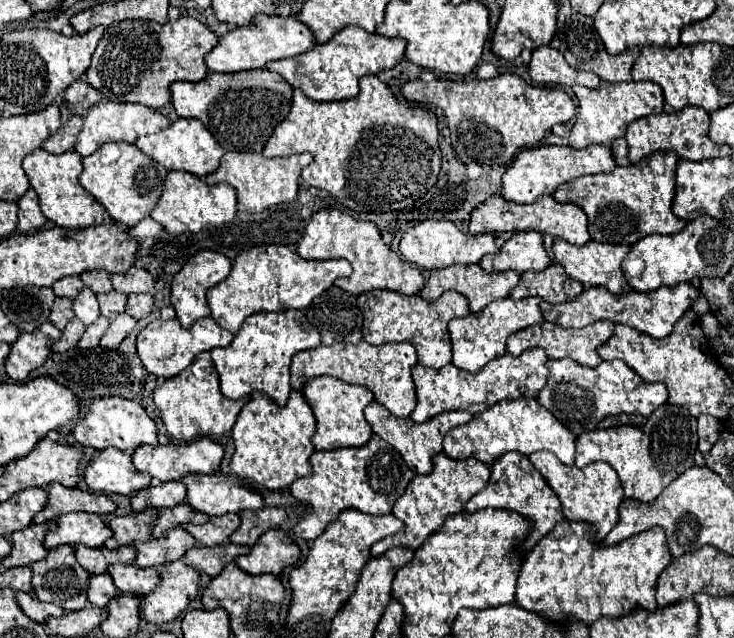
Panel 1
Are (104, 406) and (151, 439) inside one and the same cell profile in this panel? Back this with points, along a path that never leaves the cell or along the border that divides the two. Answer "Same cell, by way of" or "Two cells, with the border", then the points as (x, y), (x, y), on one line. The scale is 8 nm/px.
Same cell, by way of (145, 435)

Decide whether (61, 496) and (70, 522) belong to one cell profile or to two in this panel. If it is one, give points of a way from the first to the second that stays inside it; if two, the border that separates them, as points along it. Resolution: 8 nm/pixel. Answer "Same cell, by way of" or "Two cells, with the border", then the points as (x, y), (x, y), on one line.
Two cells, with the border (54, 522), (56, 518), (59, 518), (61, 515), (72, 512), (87, 512), (97, 514), (100, 518), (105, 520)

